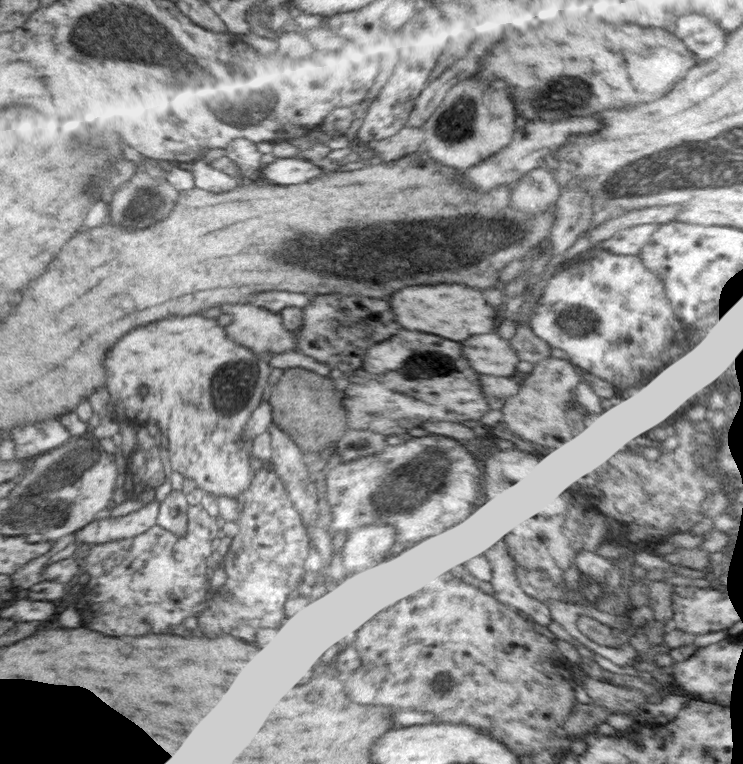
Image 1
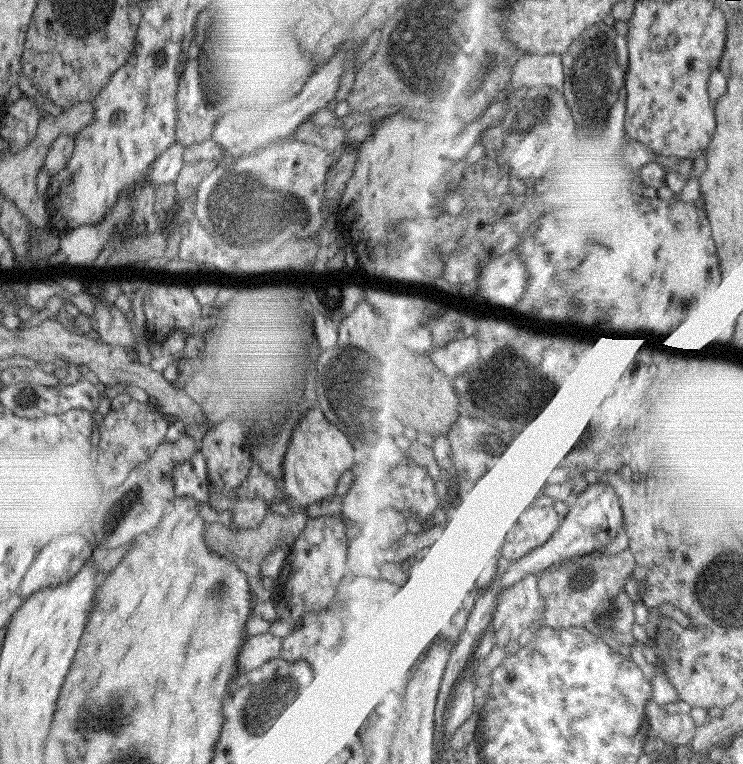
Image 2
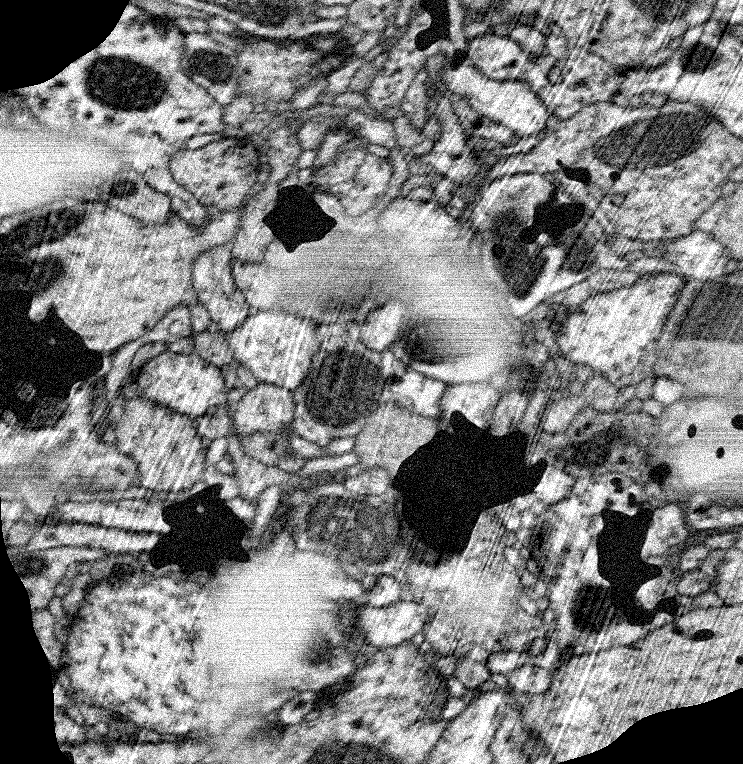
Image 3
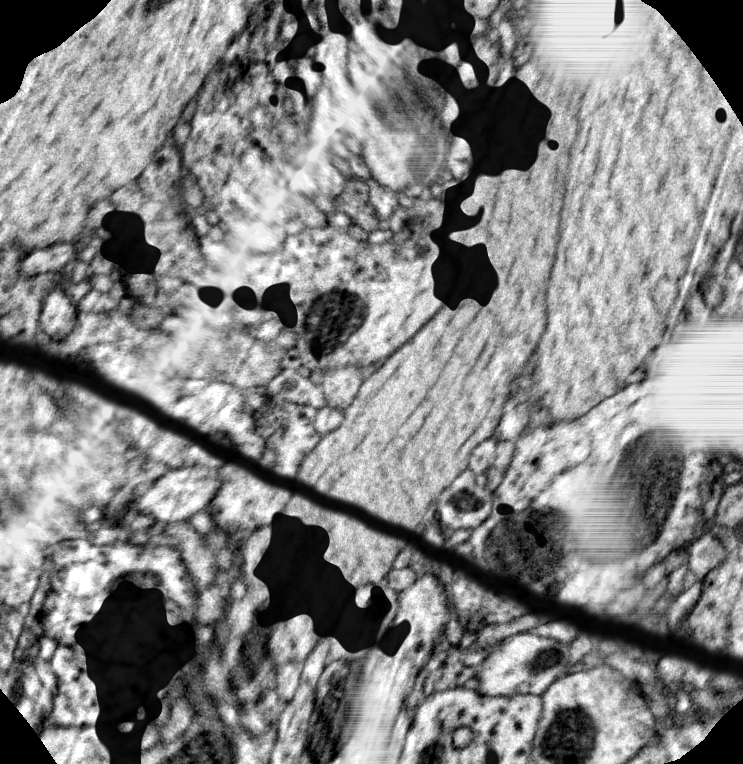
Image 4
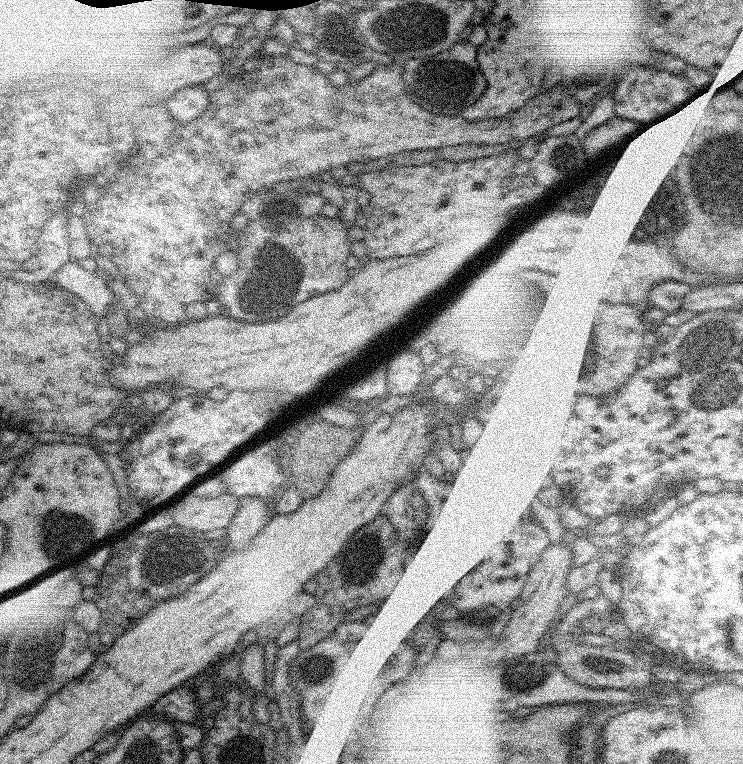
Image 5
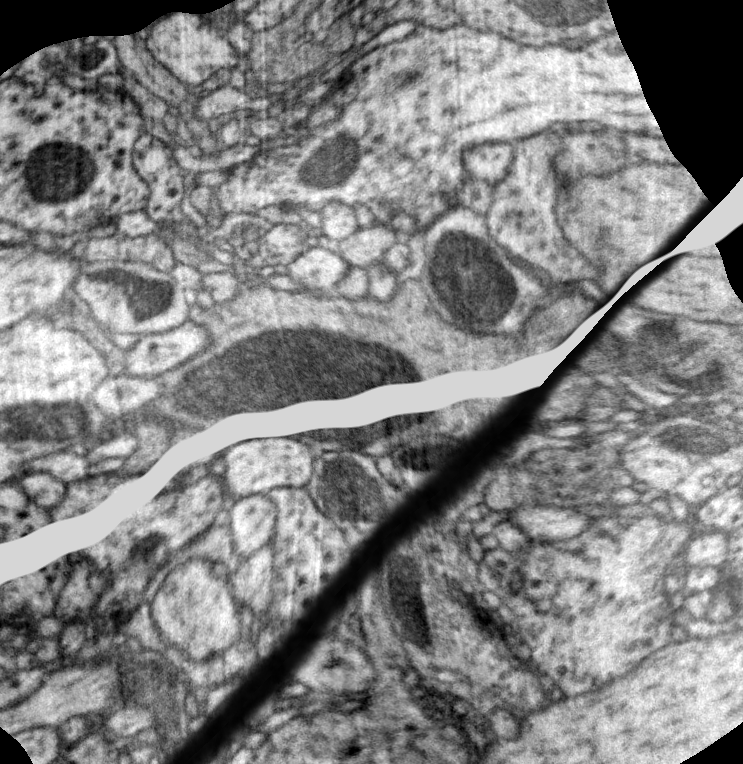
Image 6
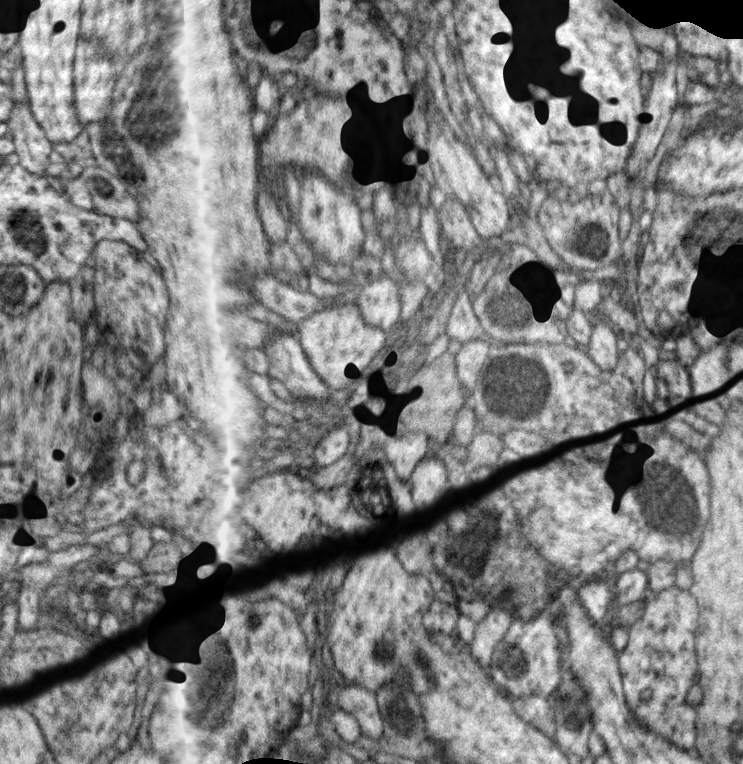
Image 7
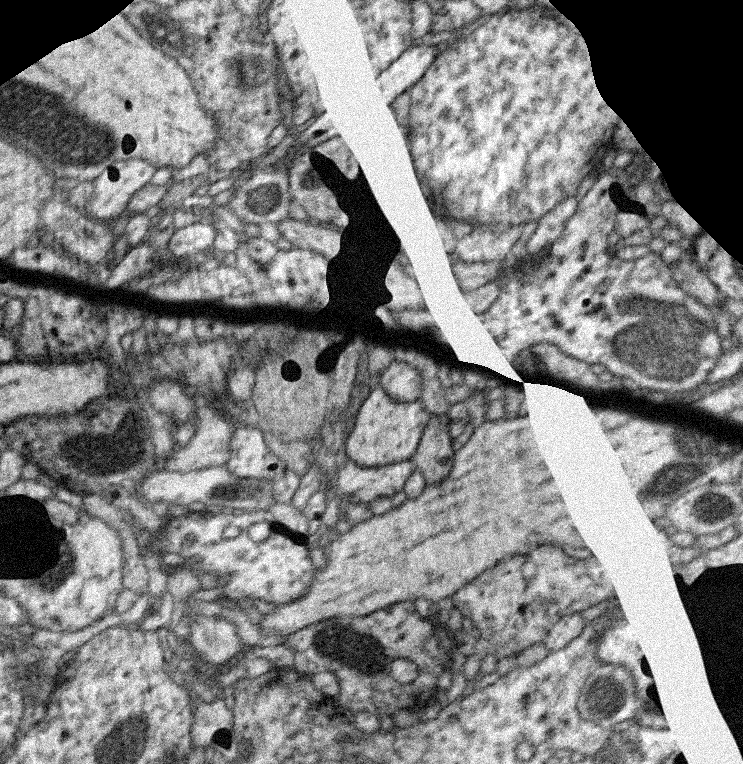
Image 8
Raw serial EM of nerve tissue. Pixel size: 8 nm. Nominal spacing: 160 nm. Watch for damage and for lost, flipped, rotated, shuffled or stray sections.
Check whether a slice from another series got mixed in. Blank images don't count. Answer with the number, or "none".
none

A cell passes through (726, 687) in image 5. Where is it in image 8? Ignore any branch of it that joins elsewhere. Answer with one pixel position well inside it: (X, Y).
(457, 12)

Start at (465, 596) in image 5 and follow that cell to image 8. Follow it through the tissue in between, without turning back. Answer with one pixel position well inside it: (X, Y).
(299, 274)

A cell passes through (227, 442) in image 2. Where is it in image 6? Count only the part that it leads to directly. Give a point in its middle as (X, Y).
(149, 356)

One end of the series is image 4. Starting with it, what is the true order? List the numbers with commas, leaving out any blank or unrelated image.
4, 1, 6, 2, 3, 7, 8, 5

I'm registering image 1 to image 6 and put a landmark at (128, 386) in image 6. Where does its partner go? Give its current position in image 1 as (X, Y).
(514, 195)

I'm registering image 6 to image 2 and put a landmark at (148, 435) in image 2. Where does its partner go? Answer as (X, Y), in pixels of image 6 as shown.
(168, 264)

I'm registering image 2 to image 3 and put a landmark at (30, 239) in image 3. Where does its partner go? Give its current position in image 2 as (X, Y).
(88, 665)

